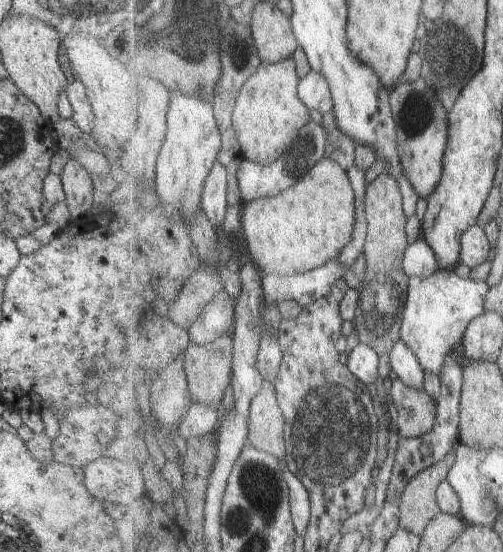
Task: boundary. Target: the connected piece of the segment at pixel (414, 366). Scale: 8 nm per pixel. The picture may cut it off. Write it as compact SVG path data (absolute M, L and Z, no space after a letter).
M402 340L395 346L390 358L392 369L398 374L398 378L415 389L425 389L428 372L406 341Z

